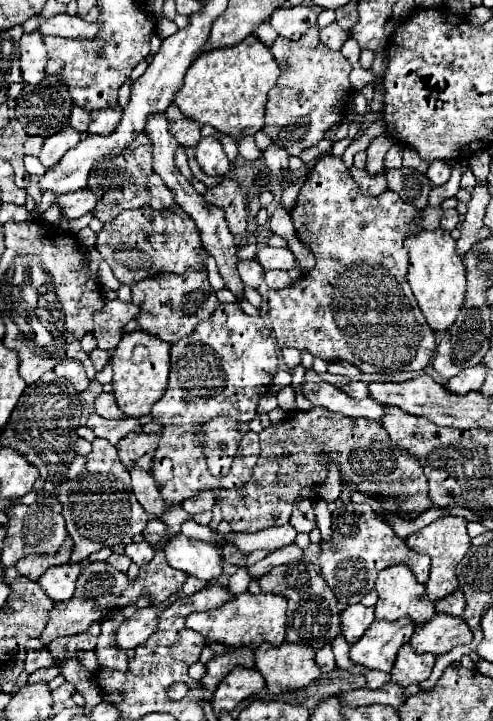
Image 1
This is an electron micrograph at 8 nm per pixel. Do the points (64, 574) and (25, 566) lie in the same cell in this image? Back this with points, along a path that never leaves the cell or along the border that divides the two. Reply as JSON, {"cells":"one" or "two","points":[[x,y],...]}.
{"cells":"two","points":[[37,581],[37,579],[39,579],[39,577],[43,575],[45,571],[47,571],[47,569],[59,565],[69,564]]}

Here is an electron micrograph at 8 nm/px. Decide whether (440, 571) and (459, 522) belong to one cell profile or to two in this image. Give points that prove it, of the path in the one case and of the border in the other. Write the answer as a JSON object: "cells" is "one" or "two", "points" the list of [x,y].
{"cells":"one","points":[[448,545]]}

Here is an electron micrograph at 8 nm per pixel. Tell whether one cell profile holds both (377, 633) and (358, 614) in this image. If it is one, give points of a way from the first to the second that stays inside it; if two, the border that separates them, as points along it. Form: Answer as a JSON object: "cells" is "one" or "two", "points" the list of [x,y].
{"cells":"two","points":[[351,645],[354,645],[363,637],[371,623],[374,623],[374,618]]}

